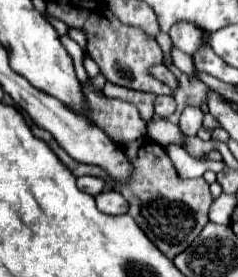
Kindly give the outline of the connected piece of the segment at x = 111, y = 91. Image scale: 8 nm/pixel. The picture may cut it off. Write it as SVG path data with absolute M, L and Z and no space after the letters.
M106 83L106 97L116 97L116 99L122 99L122 101L134 103L144 121L154 117L154 99L156 99L154 93L142 93L142 91L126 89L126 87L120 87L120 85L114 85L114 83Z

